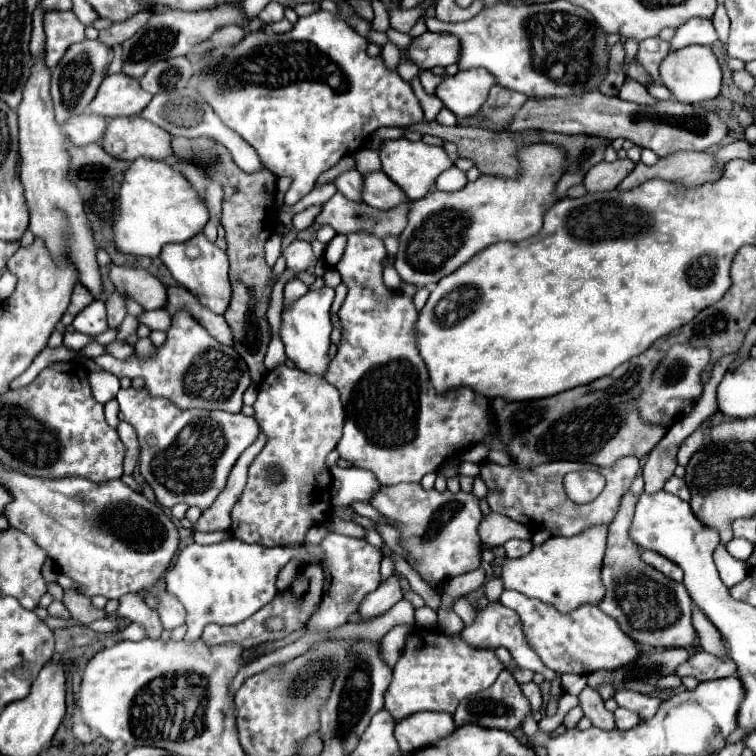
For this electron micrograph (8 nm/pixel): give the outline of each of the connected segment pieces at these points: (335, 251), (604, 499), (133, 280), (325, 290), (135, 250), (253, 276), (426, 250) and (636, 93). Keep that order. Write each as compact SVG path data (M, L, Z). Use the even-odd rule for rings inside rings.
M336 234L336 236L328 242L328 246L326 246L326 250L324 250L324 262L326 262L330 268L336 266L338 260L342 258L342 254L344 254L344 248L346 248L346 236Z
M632 456L620 458L610 468L596 468L592 464L560 460L560 462L540 464L528 472L522 472L514 464L500 466L500 464L494 464L488 460L484 460L480 464L480 476L484 478L484 482L488 486L486 500L492 508L492 512L508 516L508 518L528 526L532 532L548 530L552 536L576 536L582 530L598 526L598 524L608 526L612 522L612 518L616 516L616 510L620 506L620 498L628 492L638 470L640 470L640 462L638 462L638 458L632 458ZM572 470L598 470L606 478L606 488L602 490L602 494L594 502L576 504L566 496L564 486L562 486L562 478Z
M110 262L108 266L110 280L122 296L136 300L144 310L158 310L166 304L166 288L164 284L142 268L116 266Z
M322 286L316 292L308 292L300 300L296 300L290 308L282 310L282 326L280 326L280 336L286 346L288 358L296 364L298 370L304 370L306 374L312 376L322 376L328 370L330 358L328 358L328 348L330 348L330 306L334 300L334 288Z
M138 158L130 164L120 186L120 218L114 220L114 242L124 254L158 256L164 244L186 242L200 234L210 218L194 186L168 162Z
M174 138L172 140L174 146L174 156L170 158L170 162L174 164L178 158L192 158L194 162L200 162L204 166L204 170L208 170L208 174L212 174L214 178L218 178L224 186L224 204L222 204L222 226L226 230L226 242L228 242L228 258L230 258L230 282L232 282L232 302L226 310L226 322L232 328L234 334L234 350L244 358L244 362L248 364L252 382L262 382L264 374L266 374L266 366L264 366L264 356L266 356L266 348L270 342L270 324L266 318L268 306L270 306L270 294L272 294L272 286L278 280L278 276L274 276L272 268L266 264L264 260L264 244L266 240L278 230L278 206L276 206L276 176L262 168L258 172L244 172L240 170L232 156L228 154L228 148L224 148L220 142L212 140L212 138Z
M534 144L518 154L520 176L480 176L464 190L432 190L428 198L410 204L408 226L400 234L394 268L404 282L414 286L436 284L470 258L496 242L520 242L540 232L546 210L556 202L554 186L564 174L564 152L556 146Z
M628 78L618 94L622 100L628 100L628 102L636 102L636 104L642 104L642 106L652 106L652 104L658 104L658 100L654 96L648 94L646 86L638 84L636 80Z

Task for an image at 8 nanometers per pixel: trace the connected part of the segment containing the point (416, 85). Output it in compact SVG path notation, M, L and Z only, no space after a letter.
M416 74L416 76L412 78L412 82L410 82L412 88L414 88L414 94L418 96L418 100L420 100L422 108L424 108L424 116L426 116L426 120L436 120L436 114L440 112L440 108L442 108L444 104L442 104L440 98L436 98L436 96L428 96L428 94L424 92L424 88L422 88L418 76L420 76L420 74Z

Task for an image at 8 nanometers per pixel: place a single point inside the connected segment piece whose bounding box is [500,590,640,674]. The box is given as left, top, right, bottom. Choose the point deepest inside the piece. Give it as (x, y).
(585, 640)

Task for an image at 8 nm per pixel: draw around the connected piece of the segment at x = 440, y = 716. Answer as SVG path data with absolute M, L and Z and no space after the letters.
M420 712L404 722L396 722L396 740L404 754L428 748L456 730L450 714L444 712Z

